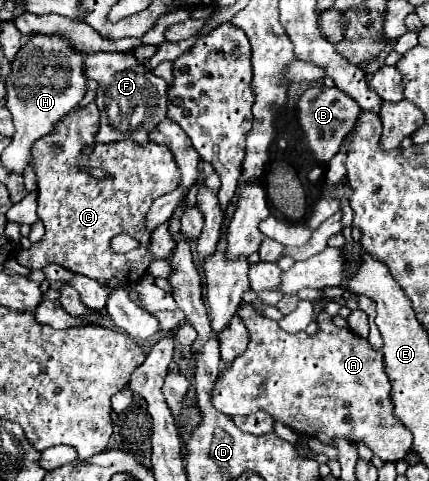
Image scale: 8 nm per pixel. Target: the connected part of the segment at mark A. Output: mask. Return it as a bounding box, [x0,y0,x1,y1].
[211,303,413,463]

